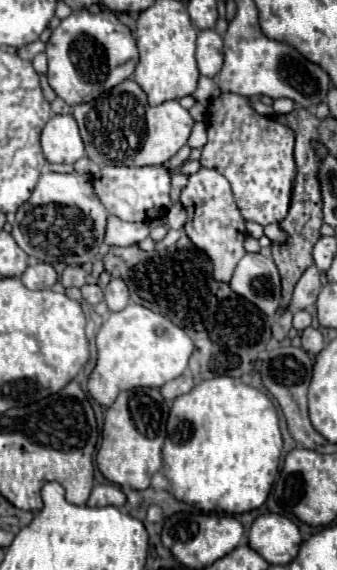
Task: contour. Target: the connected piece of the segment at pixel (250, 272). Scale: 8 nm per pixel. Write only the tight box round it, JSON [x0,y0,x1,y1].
[230,254,282,316]

